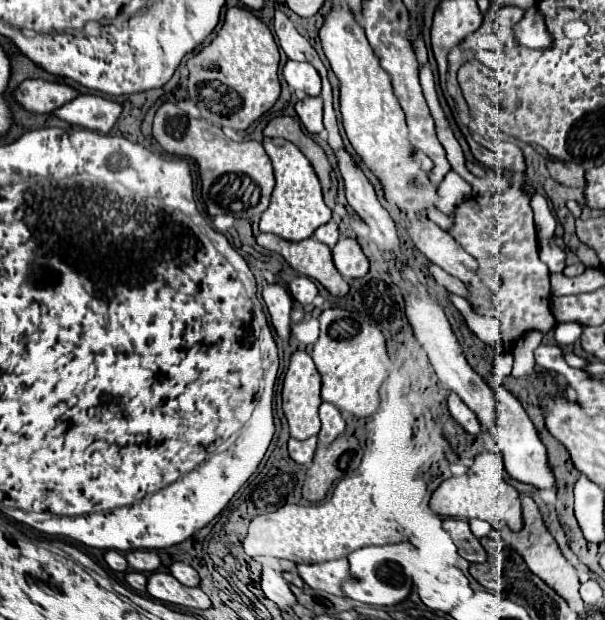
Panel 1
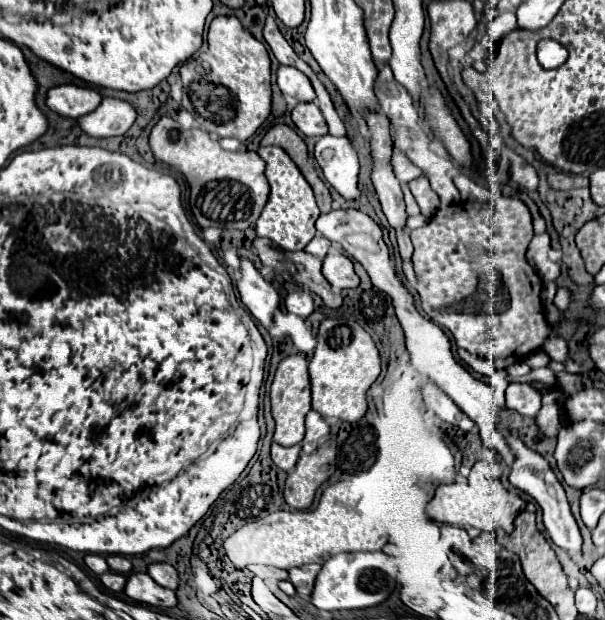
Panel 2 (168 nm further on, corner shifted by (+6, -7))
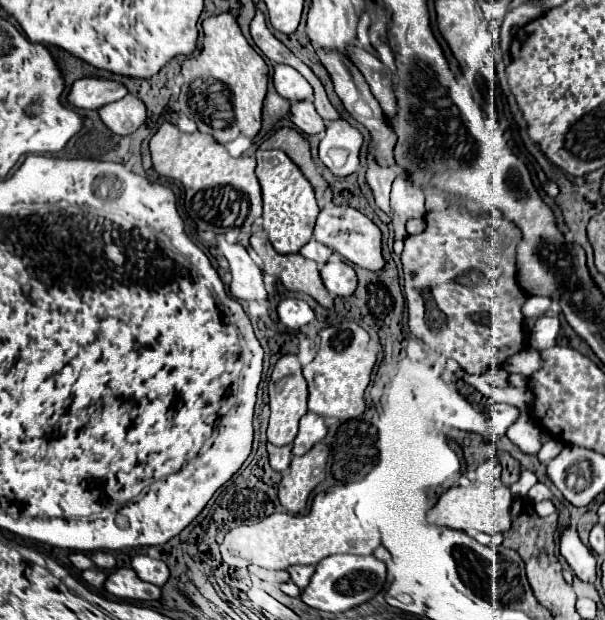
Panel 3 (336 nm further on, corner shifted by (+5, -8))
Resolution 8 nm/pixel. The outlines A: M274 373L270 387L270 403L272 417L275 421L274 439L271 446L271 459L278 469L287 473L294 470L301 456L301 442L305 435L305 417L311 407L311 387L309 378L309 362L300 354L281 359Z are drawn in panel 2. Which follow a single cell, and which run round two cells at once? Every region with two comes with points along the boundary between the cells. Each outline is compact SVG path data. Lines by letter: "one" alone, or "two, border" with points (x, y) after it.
A: two, border (274, 442), (282, 446), (300, 444)

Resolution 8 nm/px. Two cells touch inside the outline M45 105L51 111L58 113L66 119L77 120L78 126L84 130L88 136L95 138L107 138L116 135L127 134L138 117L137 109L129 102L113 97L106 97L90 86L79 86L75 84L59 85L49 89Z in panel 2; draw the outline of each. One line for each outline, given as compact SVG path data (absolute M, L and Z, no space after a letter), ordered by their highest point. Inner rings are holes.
M59 85L49 89L45 105L66 119L77 120L98 108L103 96L90 86Z
M106 97L97 109L77 118L77 122L88 136L107 138L116 135L125 136L137 117L137 109L129 102Z

